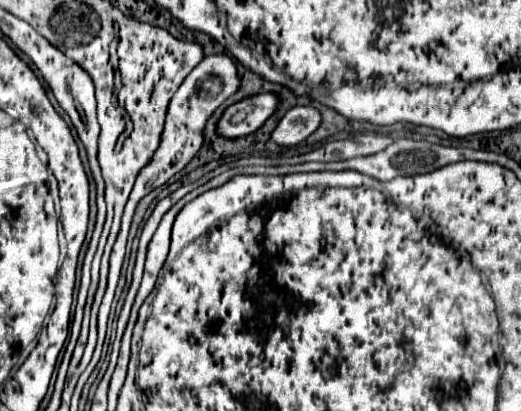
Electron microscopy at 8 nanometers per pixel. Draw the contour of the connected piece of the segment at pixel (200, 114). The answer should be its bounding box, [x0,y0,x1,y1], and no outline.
[90,56,238,364]

